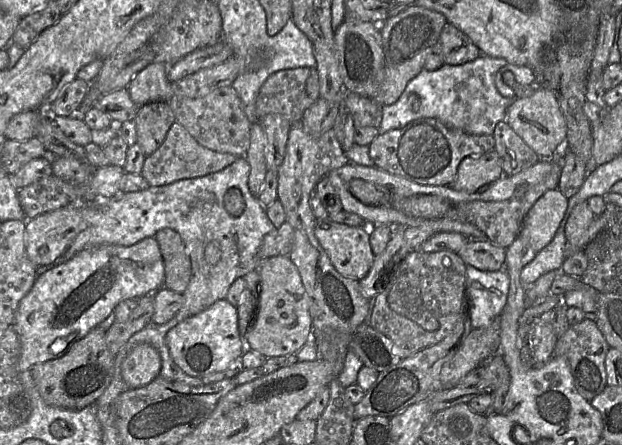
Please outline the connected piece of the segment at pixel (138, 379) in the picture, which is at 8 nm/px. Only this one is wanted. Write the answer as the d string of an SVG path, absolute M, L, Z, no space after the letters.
M138 344L122 363L122 378L129 389L147 385L159 375L161 364L161 356L154 346Z

